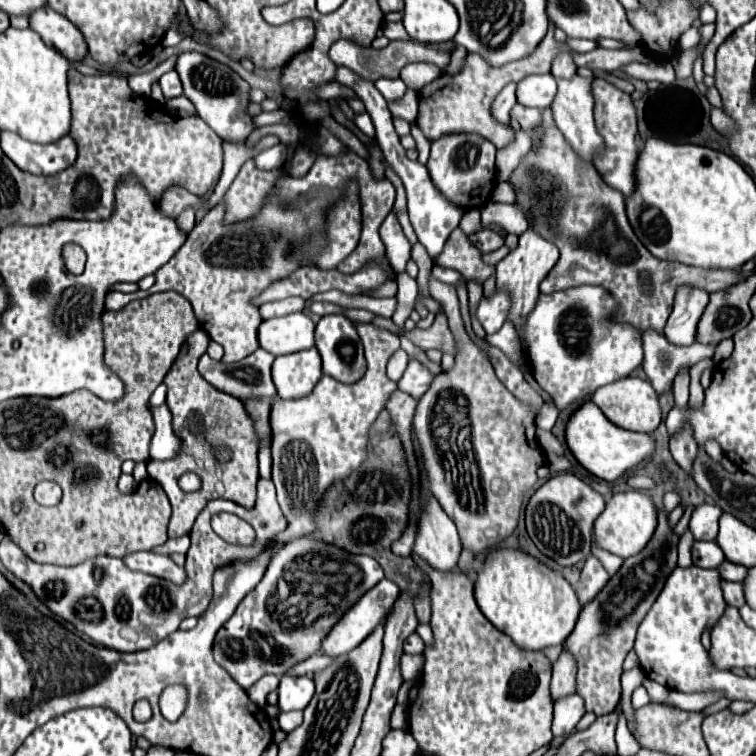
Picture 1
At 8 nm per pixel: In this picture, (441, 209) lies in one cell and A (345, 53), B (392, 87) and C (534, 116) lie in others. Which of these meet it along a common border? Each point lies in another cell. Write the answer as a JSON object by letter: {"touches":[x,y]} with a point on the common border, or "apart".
{"A":{"touches":[355,73]},"B":{"touches":[380,92]},"C":"apart"}

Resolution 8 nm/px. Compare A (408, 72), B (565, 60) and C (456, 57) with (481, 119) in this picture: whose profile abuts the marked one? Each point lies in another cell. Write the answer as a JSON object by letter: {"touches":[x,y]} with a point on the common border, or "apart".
{"A":{"touches":[430,82]},"B":{"touches":[556,56]},"C":{"touches":[460,69]}}

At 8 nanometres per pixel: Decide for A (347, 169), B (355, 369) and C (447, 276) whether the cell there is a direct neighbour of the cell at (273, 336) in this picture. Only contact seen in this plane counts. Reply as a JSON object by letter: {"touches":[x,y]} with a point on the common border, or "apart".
{"A":{"touches":[257,335]},"B":{"touches":[314,335]},"C":"apart"}

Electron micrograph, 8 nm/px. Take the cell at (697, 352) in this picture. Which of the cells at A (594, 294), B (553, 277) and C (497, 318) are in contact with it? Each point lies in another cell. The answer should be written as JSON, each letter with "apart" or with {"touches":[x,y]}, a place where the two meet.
{"A":{"touches":[642,349]},"B":{"touches":[653,330]},"C":"apart"}

